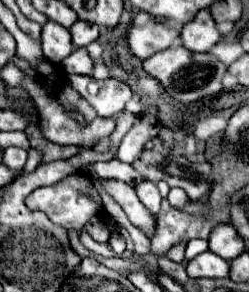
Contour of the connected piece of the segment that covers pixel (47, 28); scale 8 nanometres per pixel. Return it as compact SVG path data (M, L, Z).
M47 21L47 25L43 25L43 33L41 33L41 49L43 49L43 55L47 57L47 61L59 65L73 51L69 29L61 27L59 23Z

